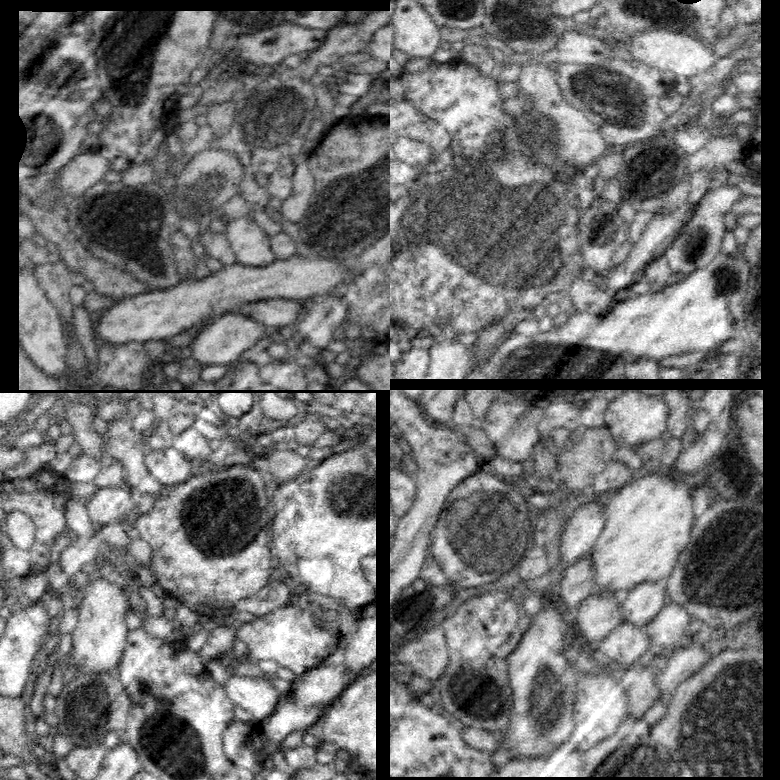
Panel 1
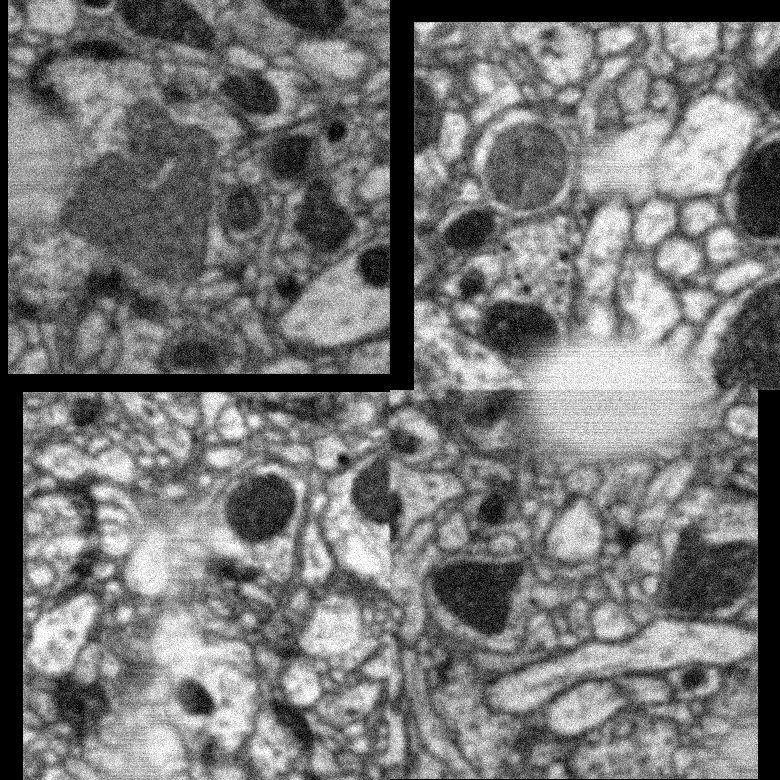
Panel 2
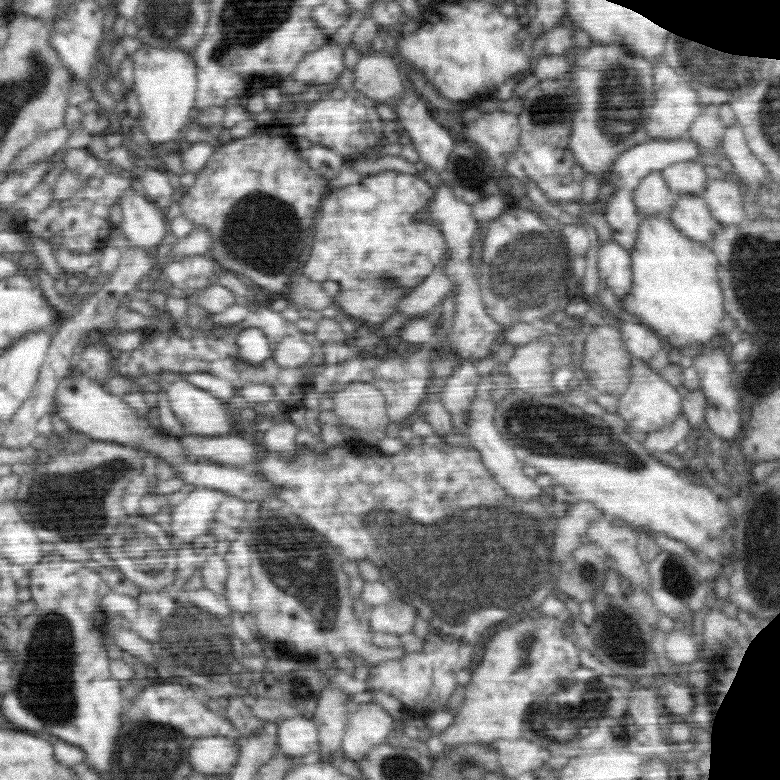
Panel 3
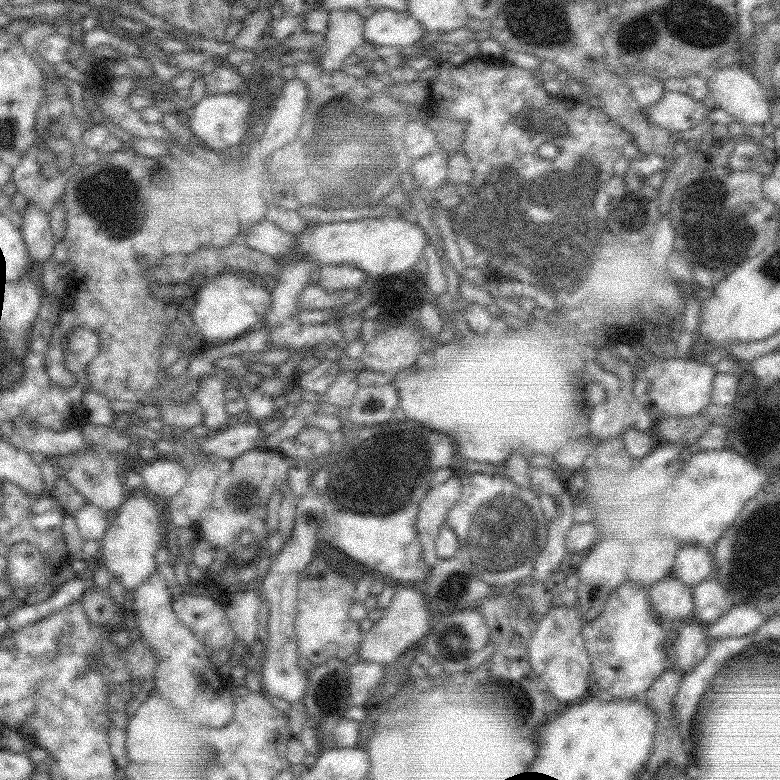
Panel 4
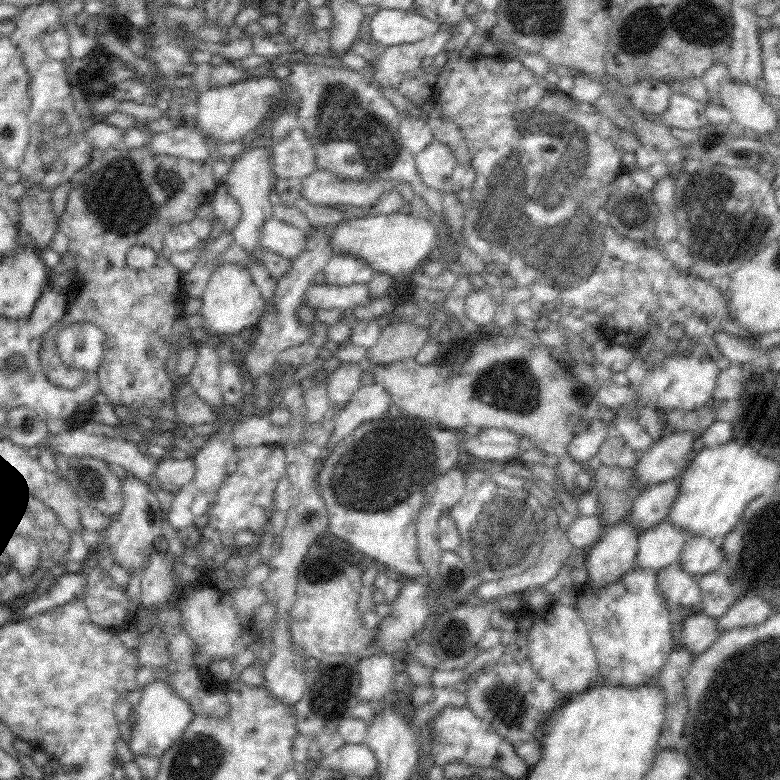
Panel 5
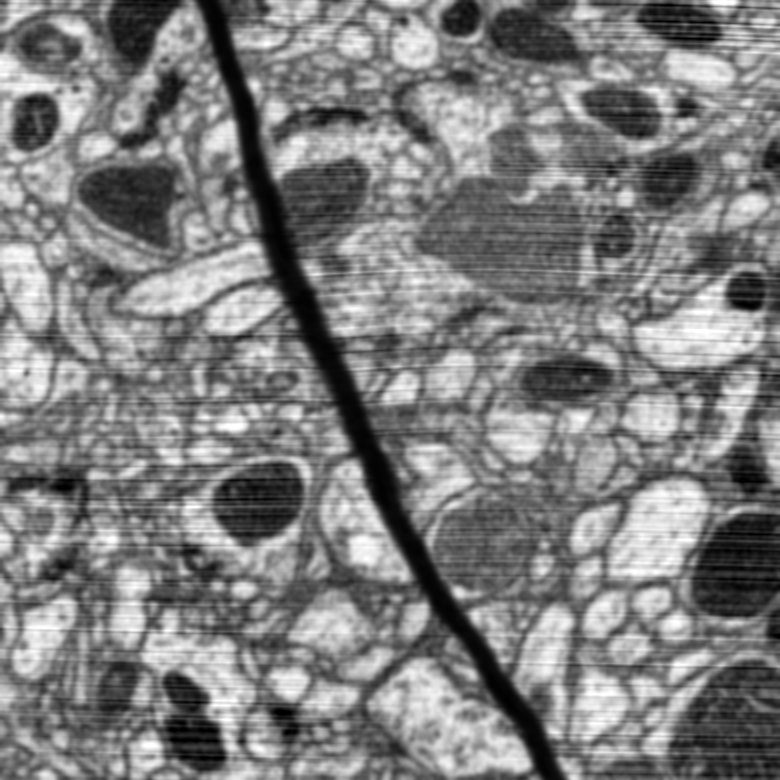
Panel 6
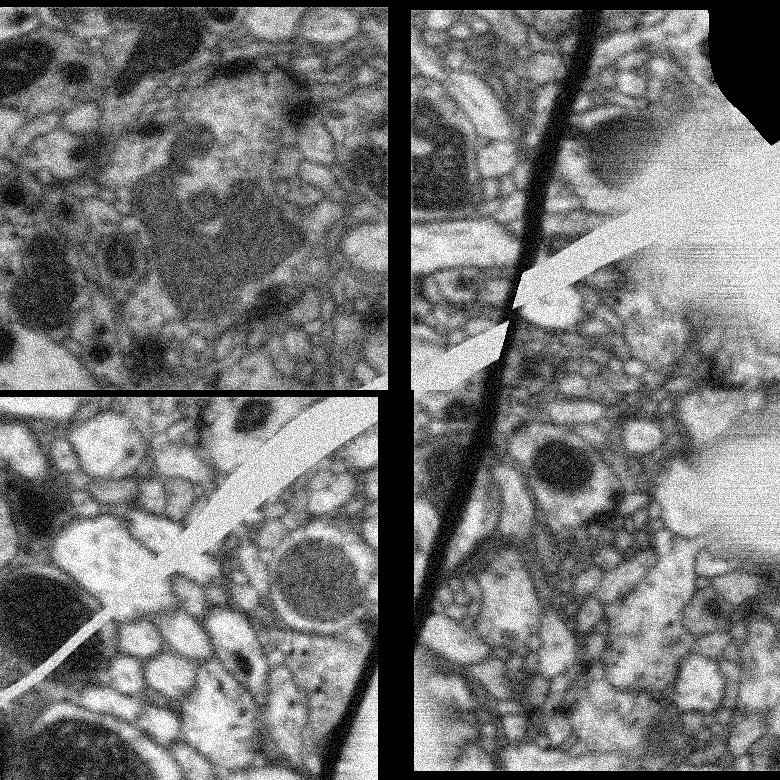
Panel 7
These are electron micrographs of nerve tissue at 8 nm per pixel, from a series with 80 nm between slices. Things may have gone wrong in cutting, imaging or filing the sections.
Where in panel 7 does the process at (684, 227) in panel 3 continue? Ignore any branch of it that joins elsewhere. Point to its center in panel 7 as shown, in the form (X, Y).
(141, 639)

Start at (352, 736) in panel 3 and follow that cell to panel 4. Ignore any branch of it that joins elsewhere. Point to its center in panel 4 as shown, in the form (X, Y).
(438, 9)

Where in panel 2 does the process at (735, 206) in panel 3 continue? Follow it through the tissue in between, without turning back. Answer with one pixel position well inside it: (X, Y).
(722, 245)

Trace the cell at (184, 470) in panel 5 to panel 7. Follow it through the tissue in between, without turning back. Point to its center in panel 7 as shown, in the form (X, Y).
(641, 436)

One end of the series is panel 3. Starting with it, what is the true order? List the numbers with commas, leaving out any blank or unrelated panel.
3, 1, 6, 2, 7, 4, 5

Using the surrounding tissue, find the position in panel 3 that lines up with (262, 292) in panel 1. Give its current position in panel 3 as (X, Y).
(224, 468)

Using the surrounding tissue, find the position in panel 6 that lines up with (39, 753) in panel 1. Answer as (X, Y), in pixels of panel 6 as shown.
(60, 748)

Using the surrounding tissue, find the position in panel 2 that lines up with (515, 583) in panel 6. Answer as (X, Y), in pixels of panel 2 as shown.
(560, 204)

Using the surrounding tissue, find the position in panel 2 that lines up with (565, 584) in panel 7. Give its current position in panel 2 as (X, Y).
(282, 617)

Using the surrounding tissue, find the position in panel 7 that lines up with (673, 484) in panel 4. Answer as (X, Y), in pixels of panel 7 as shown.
(127, 538)

